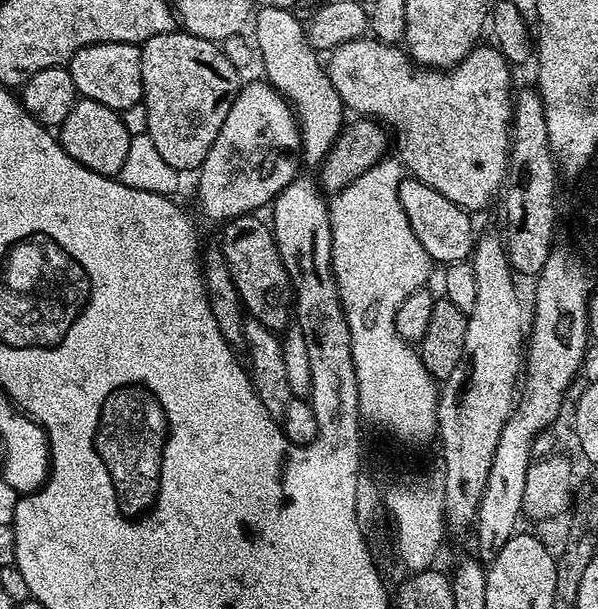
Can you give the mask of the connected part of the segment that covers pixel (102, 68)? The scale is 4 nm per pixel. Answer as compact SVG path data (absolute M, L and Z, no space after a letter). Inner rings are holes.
M101 42L80 48L70 58L68 69L72 76L72 84L76 84L79 95L88 100L96 100L96 104L104 104L104 108L123 111L142 101L142 48L132 42Z

